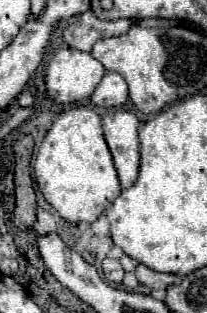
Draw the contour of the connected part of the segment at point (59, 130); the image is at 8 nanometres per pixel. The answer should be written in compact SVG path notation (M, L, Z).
M77 106L59 114L35 156L35 178L45 200L69 222L93 222L119 196L121 186L103 138L101 116L93 108Z

